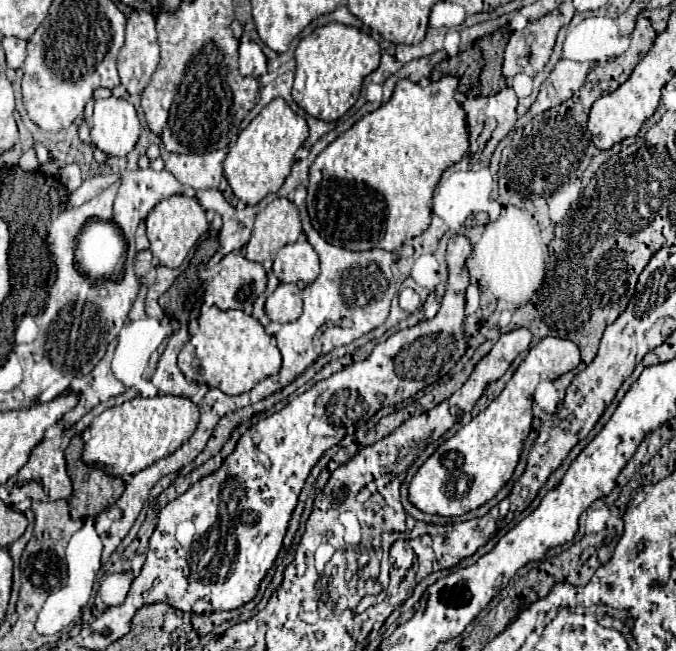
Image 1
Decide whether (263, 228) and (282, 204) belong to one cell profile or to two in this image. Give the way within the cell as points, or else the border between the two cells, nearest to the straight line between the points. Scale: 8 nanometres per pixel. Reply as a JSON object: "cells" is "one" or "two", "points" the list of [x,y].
{"cells":"one","points":[[269,214]]}

